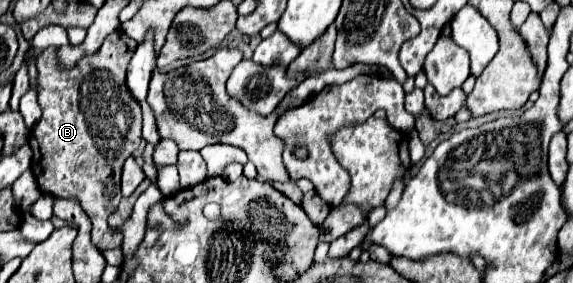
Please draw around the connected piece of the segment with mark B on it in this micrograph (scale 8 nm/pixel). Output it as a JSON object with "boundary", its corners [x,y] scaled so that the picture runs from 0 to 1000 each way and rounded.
{"boundary":[[[199,110],[164,194],[143,201],[126,244],[101,223],[98,166],[84,166],[63,201],[73,413],[66,428],[70,442],[59,442],[49,484],[59,534],[56,611],[73,682],[101,703],[133,696],[140,710],[164,795],[161,859],[175,887],[209,873],[213,859],[213,837],[188,802],[185,774],[209,717],[213,576],[241,527],[248,477],[248,385],[216,307],[220,230],[234,180],[237,145],[223,138],[213,110]]]}

